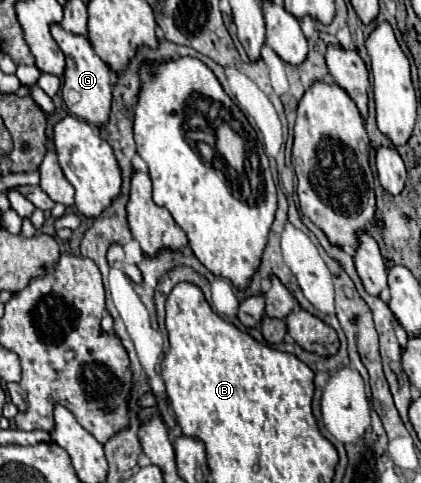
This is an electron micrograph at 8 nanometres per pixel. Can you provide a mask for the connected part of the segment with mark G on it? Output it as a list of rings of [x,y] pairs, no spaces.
[[[60,24],[52,26],[52,36],[58,42],[60,50],[66,56],[66,74],[64,74],[64,82],[62,82],[62,98],[68,106],[68,110],[92,124],[92,126],[104,126],[108,124],[108,116],[110,116],[110,108],[112,108],[112,72],[110,68],[102,62],[102,58],[92,50],[92,44],[86,36],[76,36],[70,32],[64,32],[64,28],[60,28]]]

